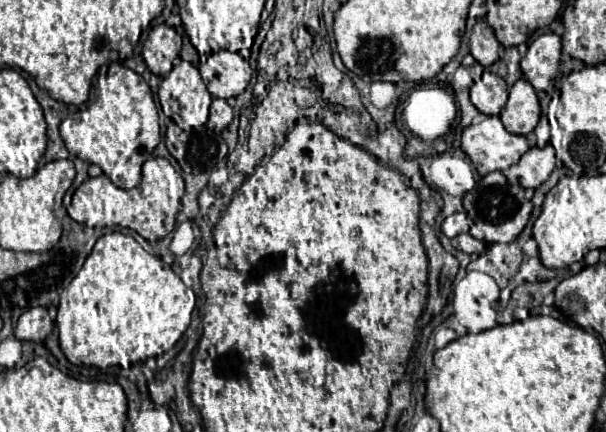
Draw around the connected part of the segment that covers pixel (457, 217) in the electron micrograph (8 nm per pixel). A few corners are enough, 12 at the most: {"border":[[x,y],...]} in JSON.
{"border":[[452,213],[442,221],[442,233],[456,237],[468,233],[468,213]]}

